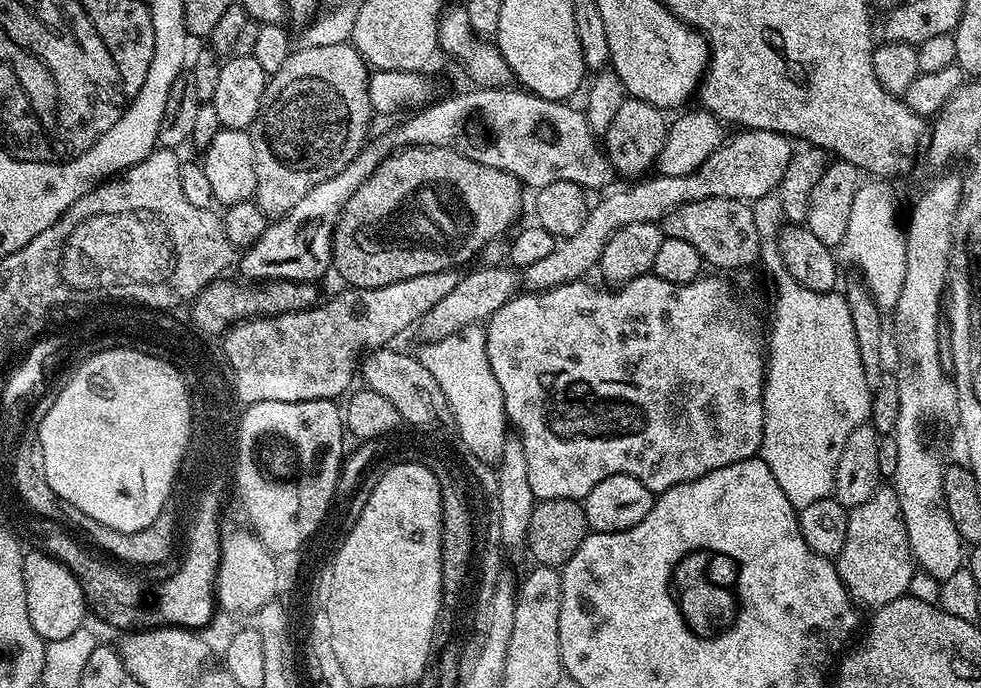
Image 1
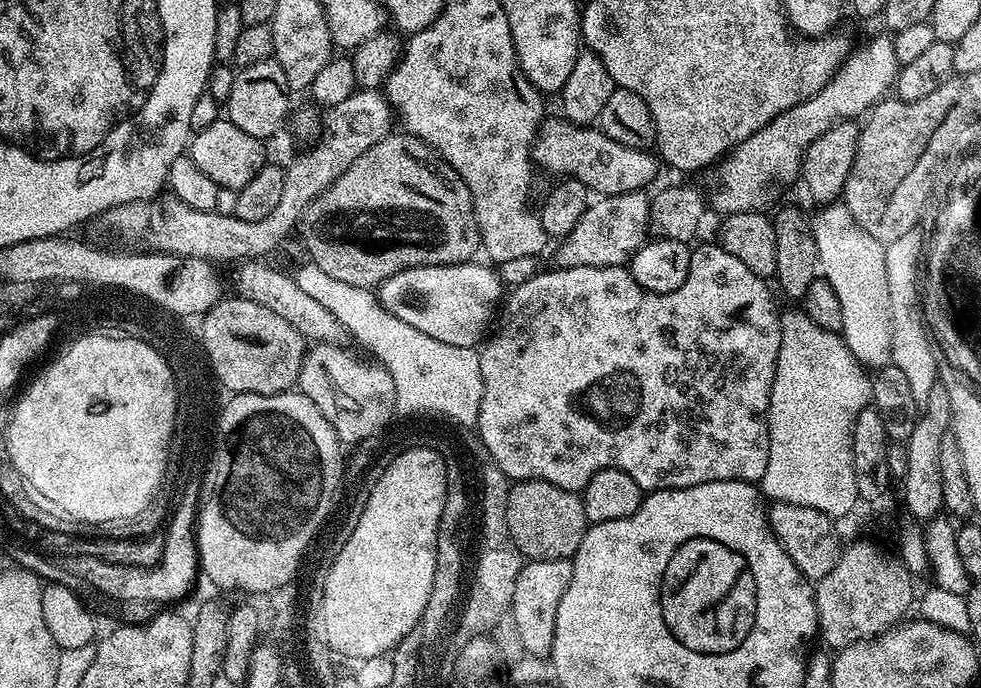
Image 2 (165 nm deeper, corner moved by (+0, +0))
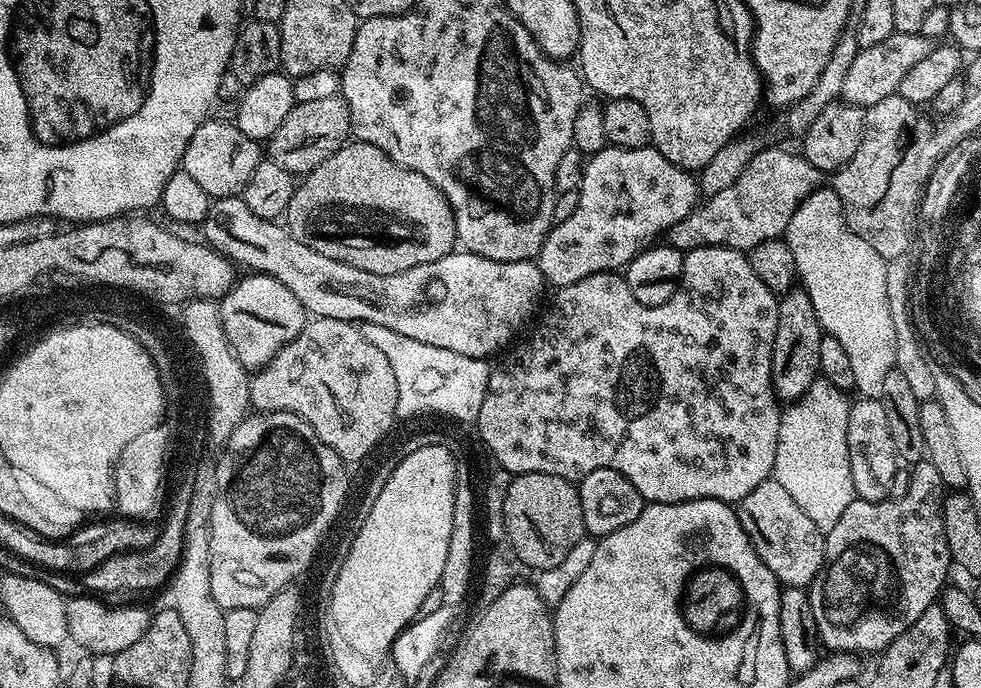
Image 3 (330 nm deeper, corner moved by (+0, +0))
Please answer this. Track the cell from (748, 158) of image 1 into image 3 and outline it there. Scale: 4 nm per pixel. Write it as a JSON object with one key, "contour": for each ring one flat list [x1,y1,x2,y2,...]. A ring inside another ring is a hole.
{"contour":[[898,32,890,34,886,42,878,42,869,48,860,48,854,62,850,62,850,71,846,73,843,99,858,108,875,108,882,98,895,96,900,91,903,76,911,70,934,46,933,41,921,36,919,32]]}

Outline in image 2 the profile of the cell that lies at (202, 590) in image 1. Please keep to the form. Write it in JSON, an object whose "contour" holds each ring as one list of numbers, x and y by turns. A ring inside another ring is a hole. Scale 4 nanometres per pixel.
{"contour":[[184,488,184,497,180,505,171,513,167,521,165,552,161,561,152,568,139,568,130,565,114,565,110,562,100,561,98,558,90,560,72,560,68,568,72,572,80,572,84,580,92,580,96,588,104,588,104,592,112,592,112,596,140,596,140,606,160,604,156,606,172,606,175,600,180,600,196,584,196,572,201,571,200,554,196,550,196,526,198,523,199,489]]}

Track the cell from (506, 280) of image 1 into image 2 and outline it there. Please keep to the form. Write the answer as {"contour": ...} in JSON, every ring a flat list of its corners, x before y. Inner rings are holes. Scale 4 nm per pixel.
{"contour":[[645,191,597,197,589,203,578,225,561,239,556,252,555,265,559,268,574,266,621,267,629,263,633,254,648,238,649,195],[597,200,597,201,596,201]]}

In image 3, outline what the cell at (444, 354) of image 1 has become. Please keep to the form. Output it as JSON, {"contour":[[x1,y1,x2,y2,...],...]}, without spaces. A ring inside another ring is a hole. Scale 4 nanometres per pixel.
{"contour":[[364,324,362,331,366,342,374,342,374,346,378,346,382,354,386,354,386,362,390,362,390,368,396,369,404,408,438,408,460,417,478,413,488,389,490,364,487,359,479,360,466,354,454,354,454,350,406,338,386,326]]}

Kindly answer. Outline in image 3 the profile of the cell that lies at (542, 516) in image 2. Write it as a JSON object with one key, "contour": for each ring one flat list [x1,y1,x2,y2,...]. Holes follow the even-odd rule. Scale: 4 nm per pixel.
{"contour":[[521,472,513,475,505,491,504,524,509,542,525,569,558,566,586,536,579,487,554,474]]}

